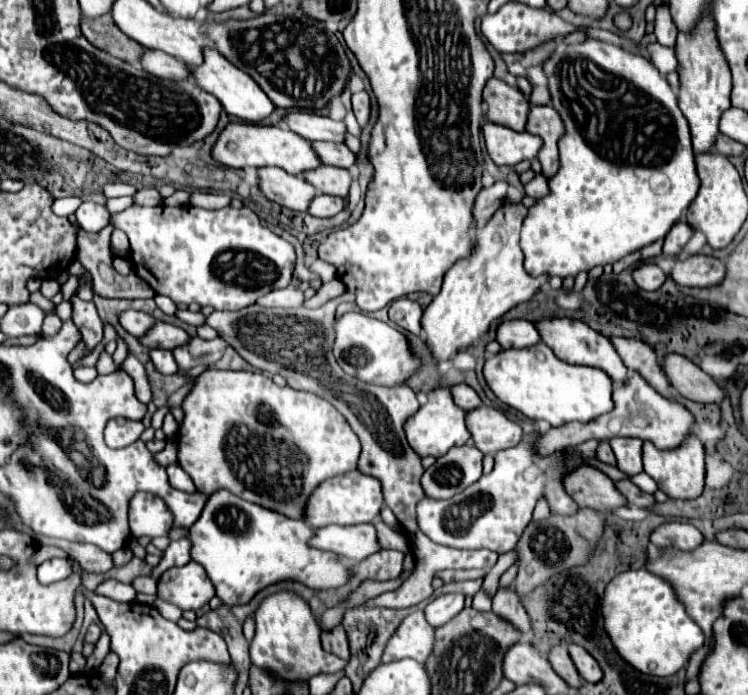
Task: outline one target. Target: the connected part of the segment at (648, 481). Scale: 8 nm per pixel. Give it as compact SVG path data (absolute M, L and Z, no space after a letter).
M644 471L631 477L630 480L642 491L646 493L654 493L658 489L658 485L652 481L652 477L648 477Z

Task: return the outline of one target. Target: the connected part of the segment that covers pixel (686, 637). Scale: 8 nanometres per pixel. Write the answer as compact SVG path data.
M646 569L624 571L606 585L602 617L604 629L618 655L644 675L674 675L686 667L690 653L704 643L700 627L686 615L684 605L676 599L670 583Z

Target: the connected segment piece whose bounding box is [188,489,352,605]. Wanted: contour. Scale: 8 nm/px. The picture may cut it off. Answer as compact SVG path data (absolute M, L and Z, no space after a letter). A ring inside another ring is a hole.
M226 489L214 491L200 519L190 527L192 561L206 569L224 605L246 605L258 591L280 581L298 581L314 591L344 587L352 575L344 559L330 551L310 547L316 529L304 521L284 517L260 505L252 505Z

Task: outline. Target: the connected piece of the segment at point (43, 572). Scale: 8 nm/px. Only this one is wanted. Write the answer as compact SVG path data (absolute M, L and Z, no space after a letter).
M52 559L52 561L44 561L38 567L38 579L44 585L50 585L54 581L62 581L68 575L72 575L72 563L68 559Z

